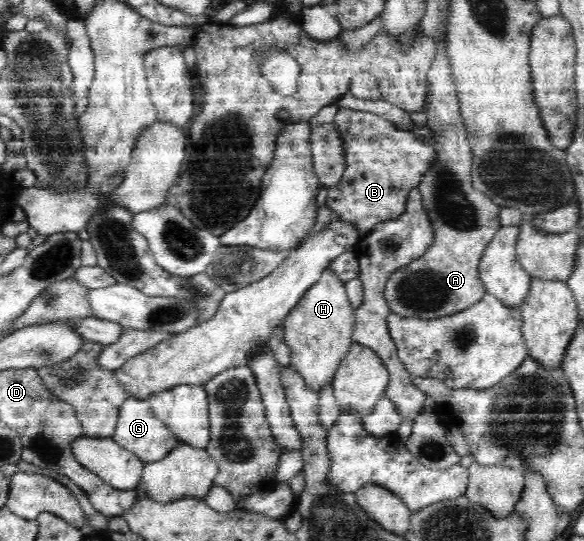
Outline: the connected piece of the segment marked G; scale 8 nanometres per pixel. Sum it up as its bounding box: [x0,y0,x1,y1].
[112,398,182,463]

